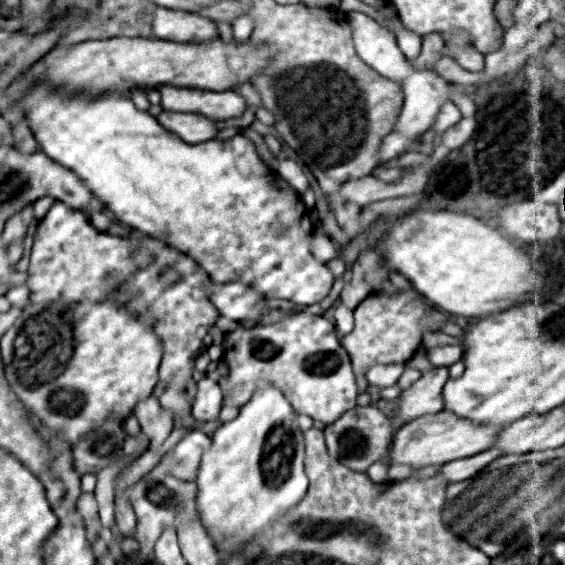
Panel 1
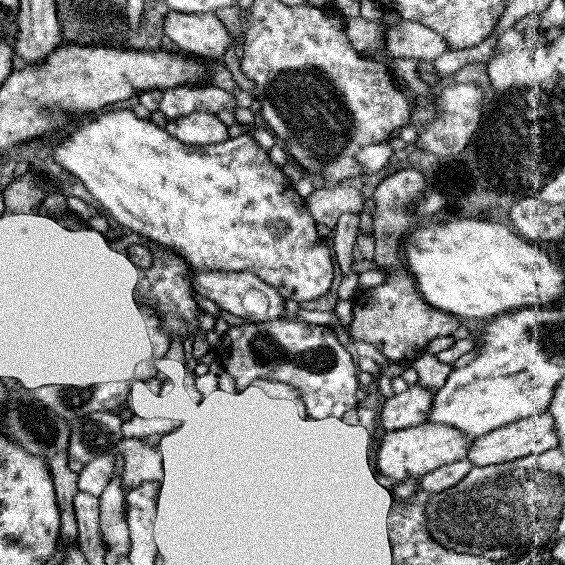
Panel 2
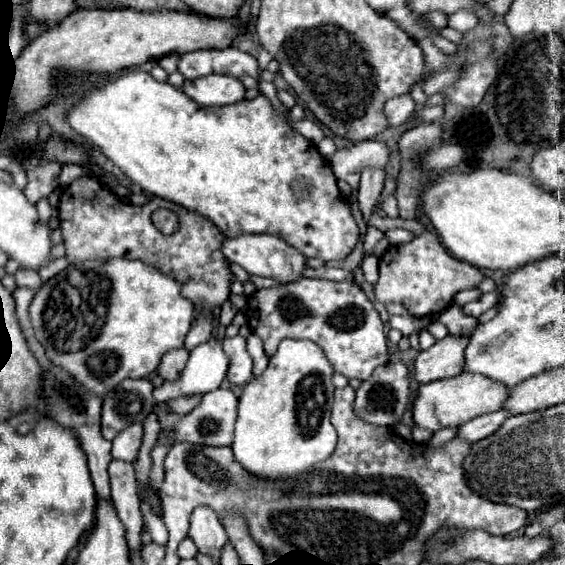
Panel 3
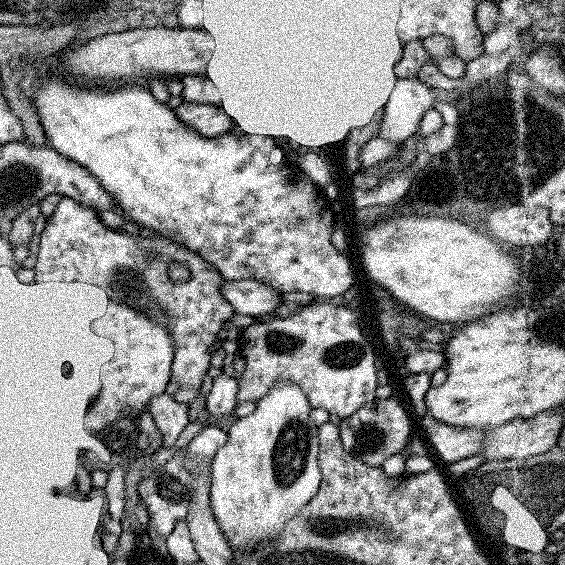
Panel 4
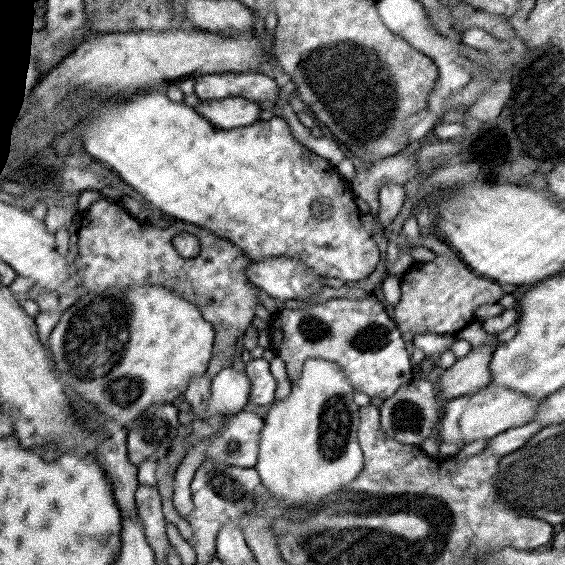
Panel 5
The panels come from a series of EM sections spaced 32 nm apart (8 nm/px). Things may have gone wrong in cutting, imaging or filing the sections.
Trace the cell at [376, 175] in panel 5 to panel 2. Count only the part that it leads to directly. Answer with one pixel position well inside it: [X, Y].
[327, 204]

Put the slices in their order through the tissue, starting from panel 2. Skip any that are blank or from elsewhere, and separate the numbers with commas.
2, 3, 5, 1, 4

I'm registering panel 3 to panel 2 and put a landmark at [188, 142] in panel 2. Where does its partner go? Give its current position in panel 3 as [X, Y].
[207, 105]

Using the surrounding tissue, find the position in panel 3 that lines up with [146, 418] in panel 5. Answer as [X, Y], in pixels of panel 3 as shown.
[121, 393]

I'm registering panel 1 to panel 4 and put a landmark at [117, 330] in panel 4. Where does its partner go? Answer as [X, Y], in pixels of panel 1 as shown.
[105, 334]

